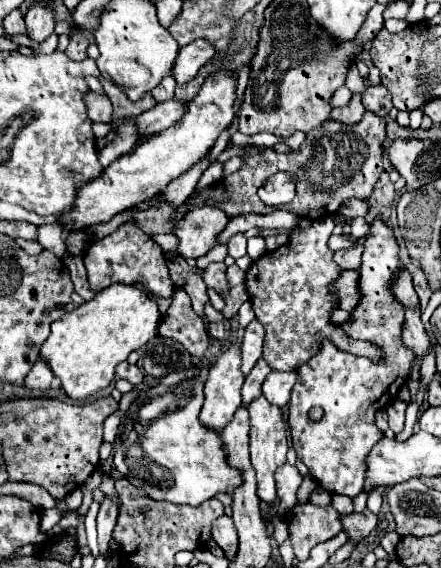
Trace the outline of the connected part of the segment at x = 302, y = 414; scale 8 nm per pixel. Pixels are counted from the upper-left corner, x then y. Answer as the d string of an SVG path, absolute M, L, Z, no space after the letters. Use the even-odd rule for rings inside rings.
M376 219L370 231L372 233L364 243L366 251L360 265L362 299L358 309L352 313L352 321L344 323L342 329L352 339L376 345L382 351L384 359L374 363L366 357L338 351L332 343L324 343L318 355L296 369L298 381L292 389L290 399L288 423L298 459L304 461L310 473L330 495L356 497L358 493L362 493L364 459L370 447L374 447L376 439L380 439L382 435L382 431L374 425L374 413L396 399L400 387L410 379L410 365L414 359L414 353L404 347L400 339L404 307L390 291L390 283L402 267L402 261L398 257L398 243L392 235L392 229L382 219ZM314 405L320 405L324 409L320 421L312 421L308 417L308 411Z

